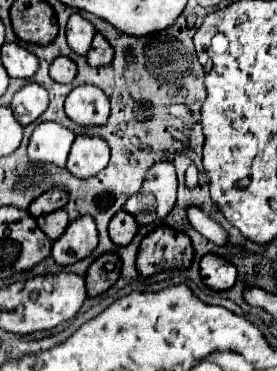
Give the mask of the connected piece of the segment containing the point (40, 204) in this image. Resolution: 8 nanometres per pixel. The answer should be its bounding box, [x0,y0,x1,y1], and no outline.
[28,188,68,218]

